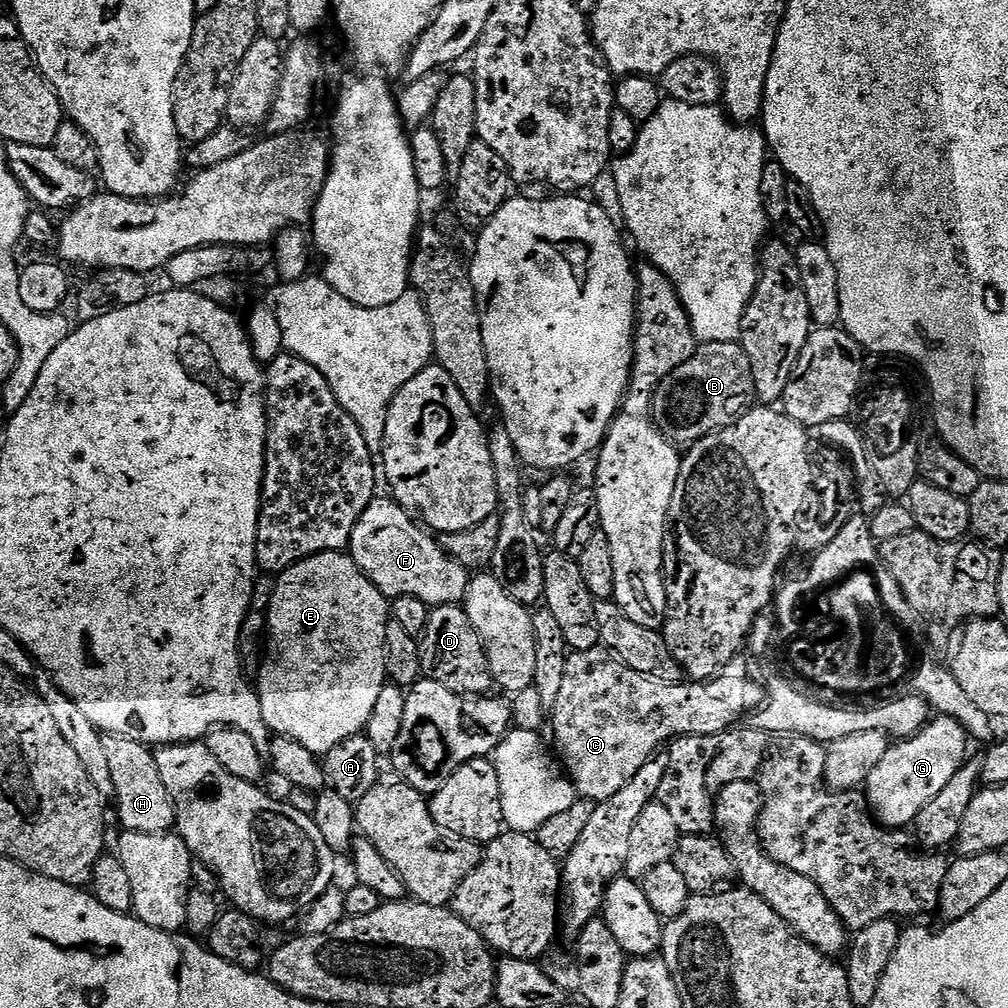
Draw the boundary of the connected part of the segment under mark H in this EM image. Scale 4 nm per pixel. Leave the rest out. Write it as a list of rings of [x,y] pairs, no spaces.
[[[108,736],[105,739],[106,759],[110,765],[110,782],[114,782],[114,805],[120,828],[125,832],[137,832],[163,836],[176,827],[176,807],[158,774],[156,752],[149,745],[126,740],[122,736]]]

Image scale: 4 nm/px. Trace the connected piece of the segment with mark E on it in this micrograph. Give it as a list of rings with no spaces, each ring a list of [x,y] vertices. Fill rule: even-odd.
[[[319,552],[316,556],[308,556],[304,560],[299,560],[294,566],[290,566],[284,572],[279,573],[272,586],[272,597],[266,613],[266,651],[263,653],[262,663],[258,668],[260,681],[255,681],[254,684],[256,691],[260,694],[262,718],[266,722],[269,733],[290,738],[294,742],[306,746],[306,750],[317,754],[328,752],[338,742],[342,742],[346,738],[361,735],[367,729],[370,713],[374,711],[374,705],[378,702],[378,694],[382,694],[386,683],[386,677],[384,677],[384,664],[386,665],[384,643],[386,642],[386,626],[389,623],[389,597],[382,595],[365,578],[364,573],[354,563],[351,555],[344,552]]]

